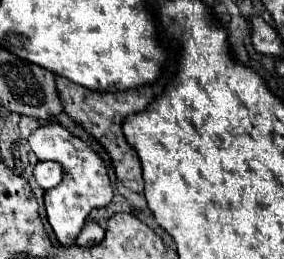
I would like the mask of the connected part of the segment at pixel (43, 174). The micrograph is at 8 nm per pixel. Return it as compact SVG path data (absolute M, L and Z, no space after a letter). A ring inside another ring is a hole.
M39 161L39 164L37 164L35 170L33 170L33 174L35 174L37 184L39 184L43 190L55 188L55 186L63 180L63 168L54 161Z

